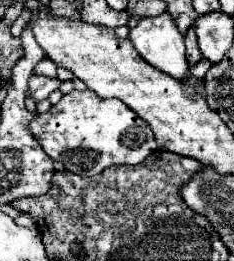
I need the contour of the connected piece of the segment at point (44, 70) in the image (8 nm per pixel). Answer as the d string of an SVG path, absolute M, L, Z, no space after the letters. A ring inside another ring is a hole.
M43 58L43 60L35 66L33 74L43 74L43 76L49 76L49 78L55 78L55 70L57 70L57 66L55 66L49 58Z

